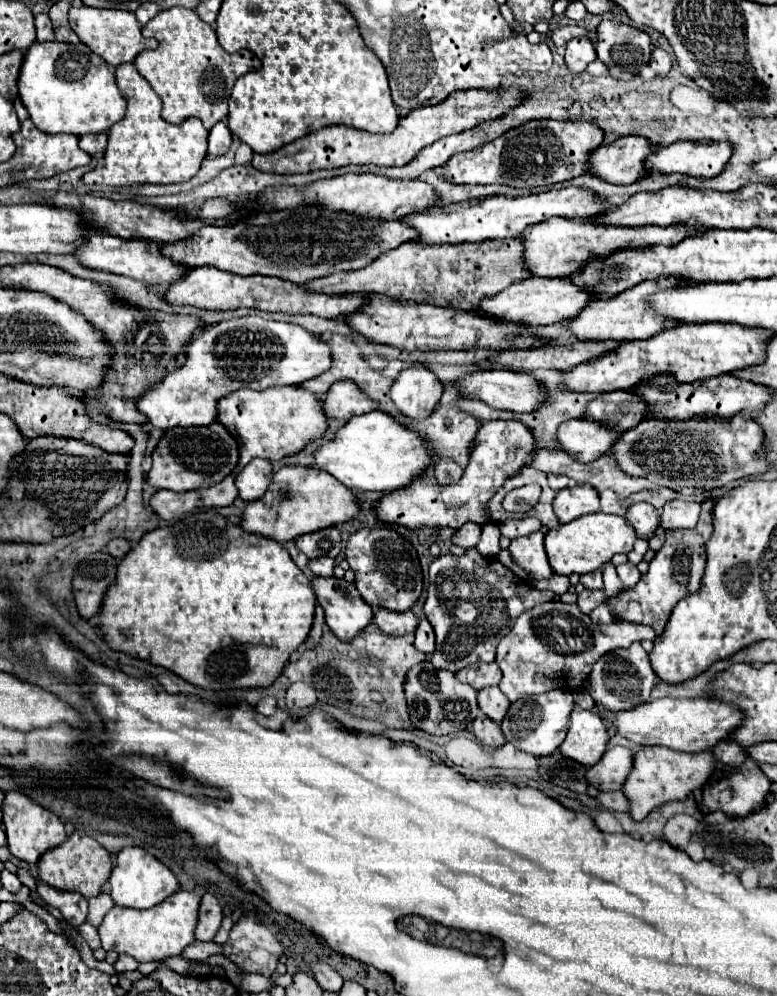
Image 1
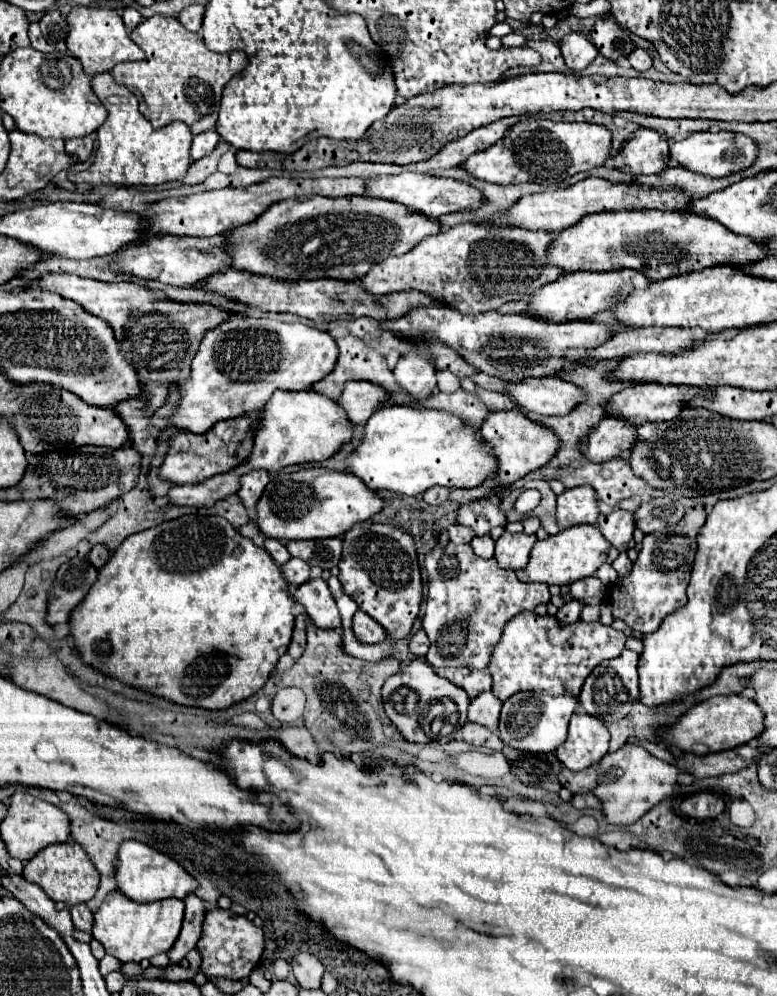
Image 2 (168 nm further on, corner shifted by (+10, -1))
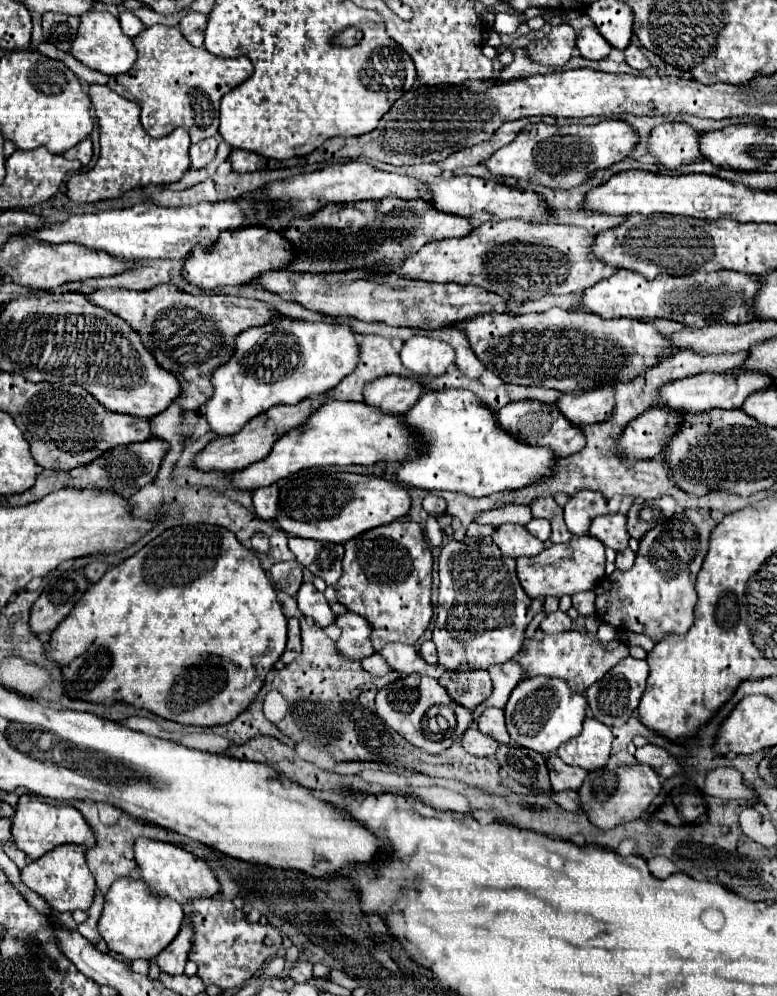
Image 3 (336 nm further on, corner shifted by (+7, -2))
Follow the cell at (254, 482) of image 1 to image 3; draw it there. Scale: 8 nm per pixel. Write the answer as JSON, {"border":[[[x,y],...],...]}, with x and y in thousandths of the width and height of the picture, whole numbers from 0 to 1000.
{"border":[[[358,488],[327,492],[327,514],[337,522],[353,522],[358,518]]]}

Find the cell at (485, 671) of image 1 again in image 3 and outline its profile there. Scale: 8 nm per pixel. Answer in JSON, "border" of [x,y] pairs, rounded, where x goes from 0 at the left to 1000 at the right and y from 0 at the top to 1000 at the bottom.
{"border":[[[610,673],[610,675],[574,675],[564,683],[577,699],[587,703],[592,709],[610,713],[615,707],[628,703],[633,697],[633,683],[625,673]]]}

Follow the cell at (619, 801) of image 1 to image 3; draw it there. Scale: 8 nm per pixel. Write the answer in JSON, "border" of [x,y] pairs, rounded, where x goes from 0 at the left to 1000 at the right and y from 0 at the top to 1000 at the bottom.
{"border":[[[726,793],[726,795],[713,795],[710,797],[710,803],[723,811],[723,813],[734,813],[734,815],[741,815],[746,813],[746,803],[744,803],[744,797],[739,793]]]}

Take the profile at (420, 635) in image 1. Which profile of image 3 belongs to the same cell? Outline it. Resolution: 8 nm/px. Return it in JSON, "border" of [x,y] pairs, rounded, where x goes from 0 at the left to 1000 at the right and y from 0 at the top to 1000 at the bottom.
{"border":[[[556,643],[546,645],[541,651],[541,659],[548,663],[548,667],[561,667],[561,649]]]}

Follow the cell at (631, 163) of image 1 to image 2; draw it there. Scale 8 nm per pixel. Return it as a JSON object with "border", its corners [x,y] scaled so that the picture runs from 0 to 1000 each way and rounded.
{"border":[[[820,130],[799,152],[789,158],[792,170],[804,176],[838,176],[853,172],[861,164],[861,146],[840,130]]]}

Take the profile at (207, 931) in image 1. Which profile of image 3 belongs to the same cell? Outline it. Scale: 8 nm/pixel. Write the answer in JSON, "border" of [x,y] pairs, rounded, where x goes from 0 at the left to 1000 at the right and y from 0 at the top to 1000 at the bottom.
{"border":[[[237,930],[232,934],[232,938],[198,962],[198,966],[214,978],[221,978],[221,980],[234,978],[239,964],[242,964],[245,950],[247,950],[247,934],[245,934],[245,930]]]}

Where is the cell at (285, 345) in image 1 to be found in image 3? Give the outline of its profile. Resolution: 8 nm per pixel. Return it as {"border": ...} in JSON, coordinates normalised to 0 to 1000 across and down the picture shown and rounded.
{"border":[[[360,319],[355,325],[340,325],[311,333],[304,339],[304,351],[288,367],[278,369],[273,378],[275,398],[263,408],[265,422],[275,434],[283,438],[304,436],[311,432],[317,424],[327,418],[337,416],[340,412],[358,408],[358,406],[384,406],[386,402],[402,396],[420,396],[430,390],[430,386],[448,378],[453,369],[463,363],[463,349],[458,343],[458,333],[443,325],[420,325],[420,323],[389,323],[376,319]]]}

